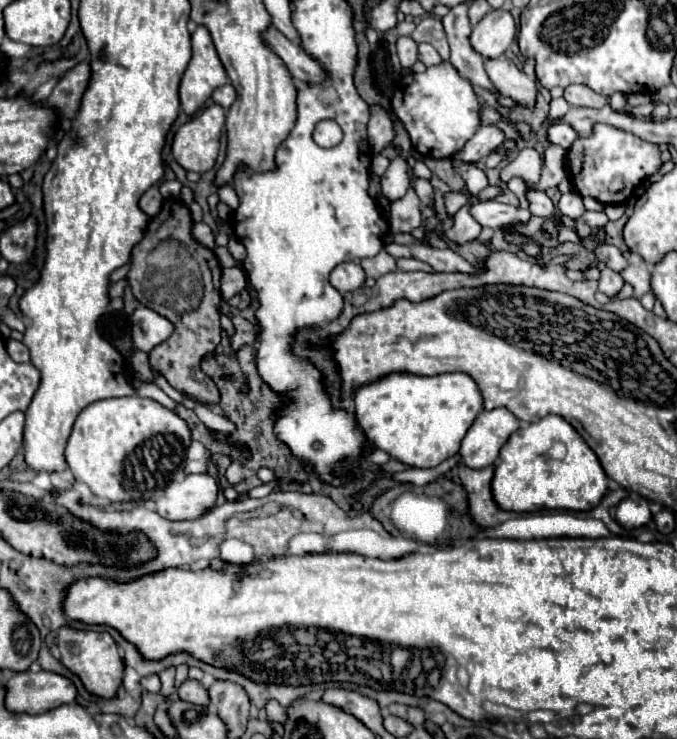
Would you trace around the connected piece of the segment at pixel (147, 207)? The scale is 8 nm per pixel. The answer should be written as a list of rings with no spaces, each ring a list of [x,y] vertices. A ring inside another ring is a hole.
[[[157,184],[151,186],[151,188],[139,198],[139,208],[141,208],[147,216],[155,216],[155,214],[161,210],[161,204],[163,204],[163,196],[159,194]]]

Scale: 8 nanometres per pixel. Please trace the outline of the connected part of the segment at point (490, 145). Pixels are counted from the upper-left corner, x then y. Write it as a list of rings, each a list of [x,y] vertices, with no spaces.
[[[483,126],[475,132],[475,136],[471,140],[467,140],[463,150],[453,154],[453,160],[479,162],[481,158],[489,156],[503,140],[505,140],[505,136],[497,126]]]

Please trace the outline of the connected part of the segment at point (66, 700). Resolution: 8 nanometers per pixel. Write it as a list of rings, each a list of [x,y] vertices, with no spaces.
[[[19,672],[5,684],[5,708],[11,712],[43,714],[63,704],[71,704],[77,690],[71,680],[55,672]]]

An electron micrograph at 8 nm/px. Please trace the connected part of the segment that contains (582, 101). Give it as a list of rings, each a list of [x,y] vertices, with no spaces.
[[[571,84],[565,88],[563,96],[571,106],[579,108],[603,108],[607,104],[607,98],[601,94],[595,94],[591,88],[581,86],[581,84]]]

